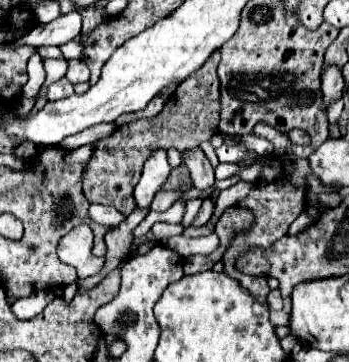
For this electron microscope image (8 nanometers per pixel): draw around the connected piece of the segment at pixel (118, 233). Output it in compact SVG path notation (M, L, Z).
M135 207L133 213L127 217L127 223L121 223L121 227L115 227L115 229L111 229L111 231L107 233L107 237L105 237L107 251L105 254L104 268L94 277L78 279L78 291L92 289L111 271L119 267L119 263L129 254L129 243L131 243L131 233L133 233L133 229L139 225L141 219L145 219L147 213L149 213L149 209L139 209L139 207Z

